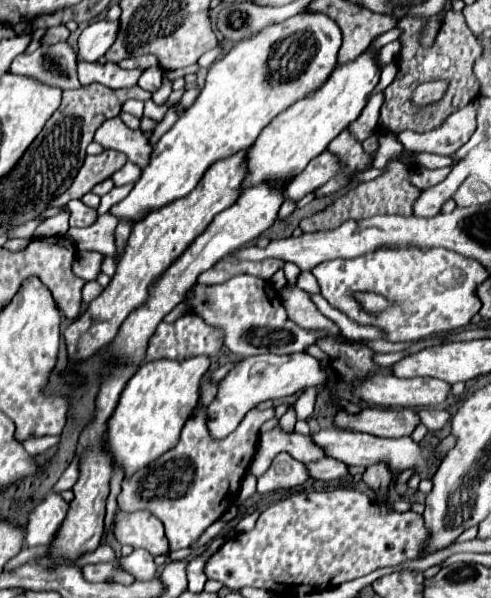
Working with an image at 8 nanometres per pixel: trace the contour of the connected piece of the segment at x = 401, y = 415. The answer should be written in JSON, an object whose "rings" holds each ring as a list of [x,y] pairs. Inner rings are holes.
{"rings":[[[365,407],[359,415],[349,415],[347,411],[339,411],[335,417],[335,425],[341,429],[369,433],[375,437],[397,439],[397,437],[407,437],[415,431],[415,427],[419,425],[419,415],[413,409]]]}

